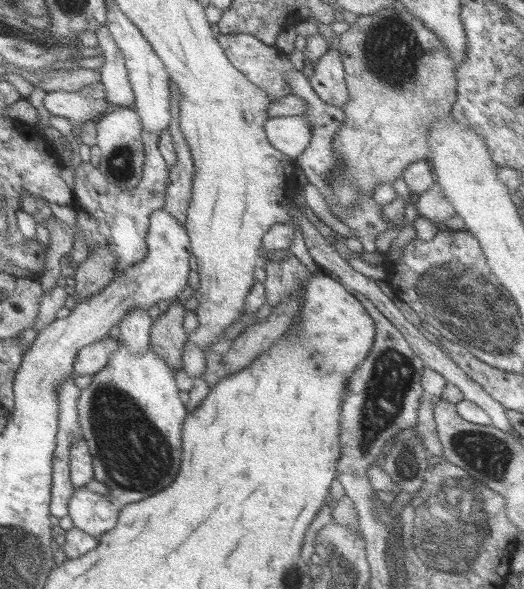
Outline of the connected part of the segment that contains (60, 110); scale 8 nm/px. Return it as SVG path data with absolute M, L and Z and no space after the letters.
M54 89L47 92L43 105L53 116L70 120L75 128L81 127L83 122L97 121L111 109L105 99L94 100L77 92L61 92Z

